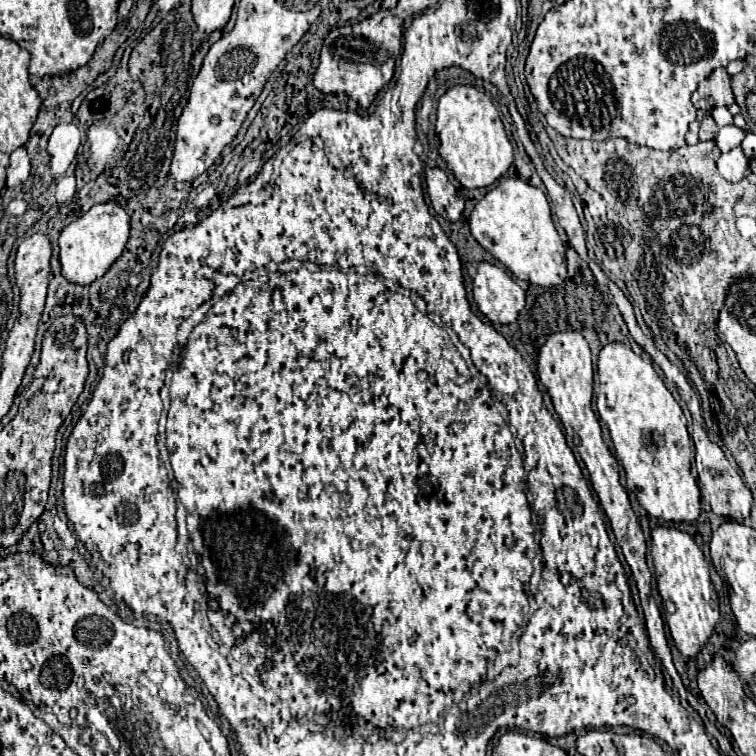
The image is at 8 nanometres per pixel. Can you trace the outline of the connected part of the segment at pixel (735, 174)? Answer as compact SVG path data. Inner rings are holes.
M736 147L730 153L722 153L720 159L716 161L716 165L718 165L718 171L720 171L720 175L724 179L728 179L730 183L738 183L738 181L742 181L746 177L750 161L742 153L742 149Z

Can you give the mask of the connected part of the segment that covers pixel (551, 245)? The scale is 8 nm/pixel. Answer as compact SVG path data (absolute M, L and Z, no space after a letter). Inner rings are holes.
M504 179L494 189L490 189L474 207L470 213L470 231L472 237L502 265L506 265L518 279L530 281L540 287L552 287L566 279L566 255L564 245L558 237L558 231L552 223L552 213L546 195L536 189L534 185L522 181L522 179Z

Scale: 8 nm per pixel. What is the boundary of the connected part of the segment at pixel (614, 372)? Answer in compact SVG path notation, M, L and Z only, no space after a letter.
M616 341L602 347L598 357L598 377L598 417L610 431L616 459L620 459L626 471L628 489L636 495L638 503L648 511L650 517L656 517L660 521L694 521L700 515L700 489L690 473L692 447L690 435L686 431L686 417L678 401L672 397L652 363L642 361L642 357L636 355L630 347Z

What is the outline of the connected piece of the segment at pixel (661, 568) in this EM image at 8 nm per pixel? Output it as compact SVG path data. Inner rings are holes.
M658 525L652 529L652 563L658 581L658 593L662 597L664 617L670 629L670 635L678 647L678 651L686 657L696 657L704 647L708 637L714 631L714 625L720 619L718 597L714 585L710 581L708 561L704 559L702 549L696 545L692 535L680 531L676 527Z

